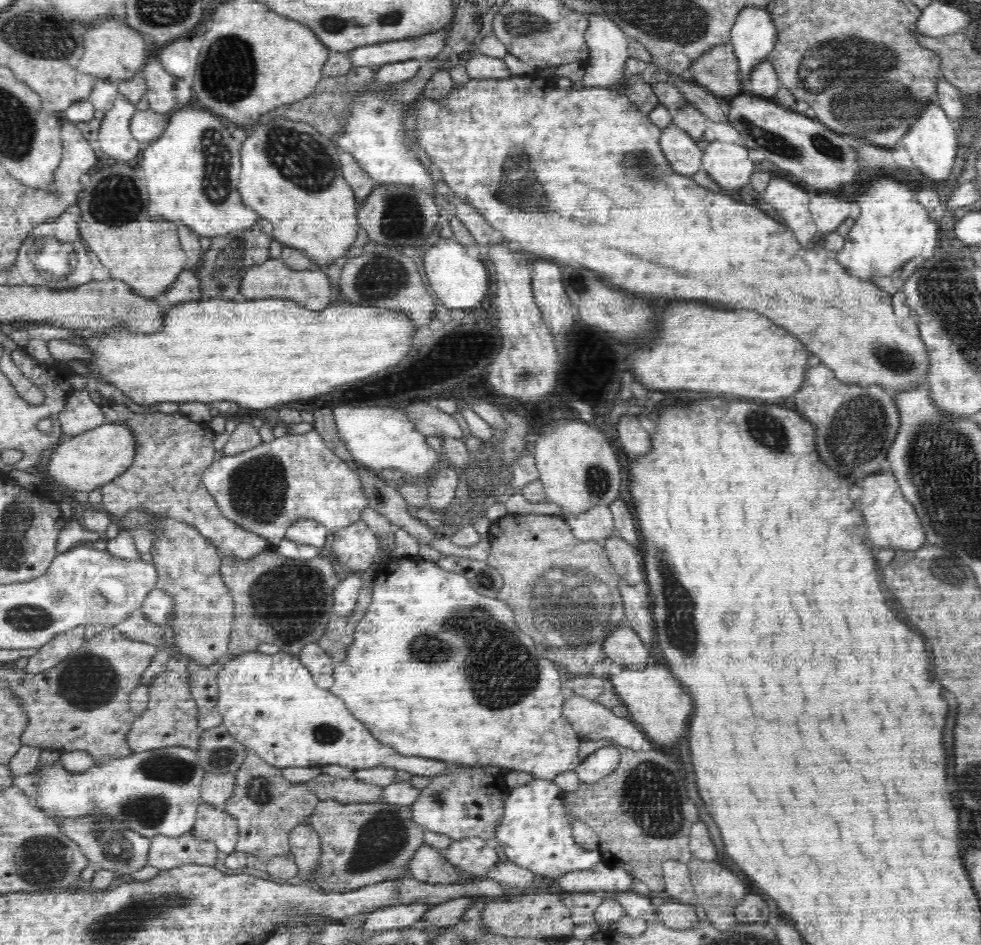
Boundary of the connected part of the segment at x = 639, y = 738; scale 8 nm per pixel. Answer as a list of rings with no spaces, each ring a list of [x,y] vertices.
[[[572,696],[565,700],[562,713],[582,741],[610,737],[620,746],[634,751],[652,748],[650,739],[638,725],[626,717],[616,717],[610,708],[597,700],[590,701],[584,697]]]

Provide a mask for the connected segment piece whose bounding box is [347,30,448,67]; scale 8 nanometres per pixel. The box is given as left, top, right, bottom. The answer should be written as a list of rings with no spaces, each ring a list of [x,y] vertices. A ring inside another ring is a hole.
[[[439,30],[425,34],[424,37],[361,46],[348,51],[347,56],[354,67],[382,66],[412,59],[426,60],[438,56],[446,42],[448,31]]]

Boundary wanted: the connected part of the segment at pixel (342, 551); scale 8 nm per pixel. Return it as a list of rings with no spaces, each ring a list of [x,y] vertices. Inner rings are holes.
[[[360,520],[340,529],[333,536],[332,552],[348,571],[365,573],[375,567],[374,562],[381,546],[371,526]]]

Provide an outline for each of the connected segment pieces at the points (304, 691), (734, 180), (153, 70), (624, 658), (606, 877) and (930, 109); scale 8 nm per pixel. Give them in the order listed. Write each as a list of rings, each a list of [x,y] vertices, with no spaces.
[[[256,650],[225,660],[222,670],[218,672],[216,685],[218,685],[218,712],[223,718],[228,734],[244,747],[254,750],[258,757],[267,764],[275,766],[276,769],[281,770],[289,766],[321,767],[338,764],[356,770],[382,765],[417,776],[437,778],[448,768],[446,762],[438,762],[430,758],[412,758],[412,756],[406,758],[398,754],[394,747],[390,748],[380,743],[373,737],[368,727],[348,710],[341,698],[329,689],[316,686],[310,670],[301,663],[298,656],[282,650],[273,655],[262,654]]]
[[[720,142],[703,144],[702,169],[728,190],[749,188],[750,177],[759,169],[748,157],[744,144]]]
[[[158,56],[144,65],[142,76],[147,84],[144,102],[152,111],[166,115],[193,103],[191,80],[169,74]]]
[[[630,625],[610,633],[602,648],[610,660],[632,670],[642,670],[651,662],[649,646],[644,644]]]
[[[602,860],[593,866],[592,869],[576,870],[574,872],[566,872],[563,876],[560,876],[556,880],[548,881],[557,882],[558,886],[564,891],[568,892],[599,892],[599,893],[616,893],[616,892],[628,892],[632,890],[633,878],[621,866],[610,866],[604,863]]]
[[[931,102],[926,106],[902,137],[901,144],[906,146],[907,153],[912,156],[912,162],[920,168],[924,176],[932,180],[944,180],[950,174],[956,156],[956,130],[939,103]]]

